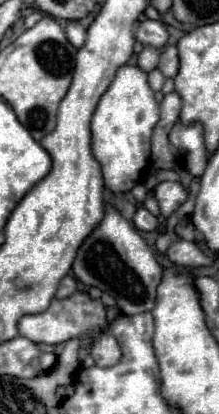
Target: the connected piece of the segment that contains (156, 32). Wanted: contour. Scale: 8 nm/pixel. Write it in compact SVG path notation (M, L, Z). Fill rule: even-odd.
M146 19L136 29L136 41L140 41L144 47L162 49L166 45L166 41L168 41L168 31L166 31L162 21Z

